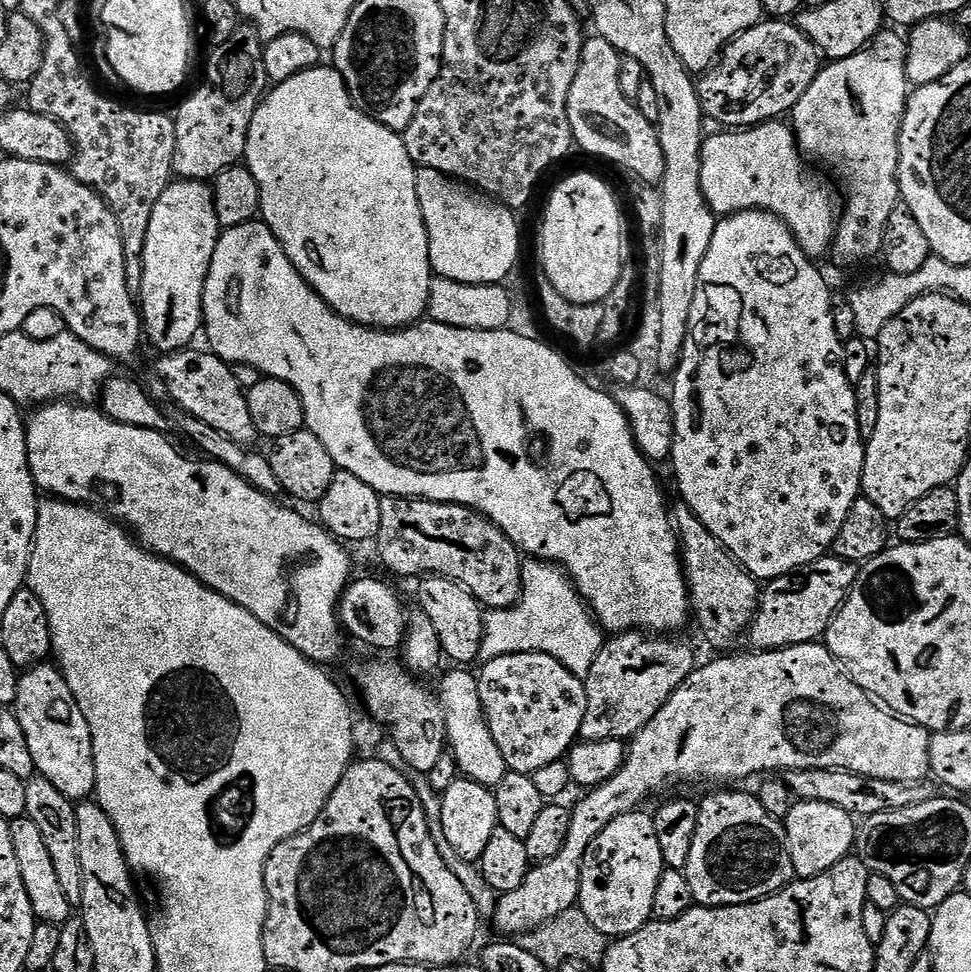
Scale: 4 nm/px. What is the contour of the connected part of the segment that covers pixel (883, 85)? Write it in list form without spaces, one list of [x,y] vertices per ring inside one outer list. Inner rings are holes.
[[[881,30],[865,48],[858,50],[858,54],[825,63],[818,78],[810,82],[810,90],[798,98],[790,113],[790,127],[796,134],[801,153],[808,158],[813,156],[832,168],[844,187],[842,215],[830,249],[830,260],[836,264],[860,264],[863,260],[877,259],[882,250],[882,238],[886,234],[886,222],[890,222],[894,206],[901,203],[898,170],[900,123],[904,120],[904,107],[910,95],[910,69],[905,37],[888,31]]]

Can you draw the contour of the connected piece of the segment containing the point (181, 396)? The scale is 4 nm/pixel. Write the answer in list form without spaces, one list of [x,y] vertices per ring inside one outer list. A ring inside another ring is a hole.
[[[211,350],[204,352],[169,352],[155,361],[156,376],[164,383],[166,391],[172,395],[175,406],[181,412],[187,412],[196,420],[214,426],[226,438],[245,446],[255,445],[258,433],[254,418],[250,418],[250,406],[245,389],[236,378],[235,371],[225,362],[218,359]]]

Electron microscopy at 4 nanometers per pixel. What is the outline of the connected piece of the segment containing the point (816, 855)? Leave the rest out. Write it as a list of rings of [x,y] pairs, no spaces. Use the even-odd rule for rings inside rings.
[[[801,800],[793,803],[783,826],[788,832],[792,871],[797,877],[803,878],[817,876],[844,860],[853,851],[858,824],[853,813],[842,810],[830,802]]]

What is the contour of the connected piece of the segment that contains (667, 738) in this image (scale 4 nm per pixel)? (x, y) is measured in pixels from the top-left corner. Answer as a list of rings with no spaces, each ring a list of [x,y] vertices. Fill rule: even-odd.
[[[820,642],[811,644],[795,644],[789,648],[774,648],[771,650],[752,650],[749,656],[728,656],[725,660],[712,660],[709,664],[701,663],[696,671],[686,678],[686,682],[673,692],[672,696],[652,715],[652,720],[644,728],[640,729],[635,736],[631,737],[626,748],[623,766],[610,777],[605,784],[599,784],[597,788],[591,789],[577,802],[576,808],[571,809],[572,825],[568,831],[566,842],[562,850],[554,858],[537,863],[529,867],[526,878],[516,890],[503,893],[497,899],[494,921],[500,932],[505,932],[505,937],[516,938],[525,932],[533,932],[538,926],[550,922],[562,910],[573,907],[580,899],[580,867],[584,861],[584,852],[590,842],[603,828],[608,826],[616,816],[623,812],[632,812],[641,807],[640,804],[655,788],[668,784],[671,780],[740,780],[743,776],[752,776],[755,772],[768,772],[764,774],[776,774],[779,768],[791,770],[794,768],[845,768],[848,772],[857,772],[870,778],[882,778],[899,784],[910,784],[913,786],[921,783],[920,779],[930,772],[930,742],[932,741],[928,729],[920,724],[913,724],[911,720],[905,720],[903,716],[897,716],[895,712],[881,706],[873,697],[864,692],[852,677],[844,671],[839,660],[835,660],[830,650]]]

